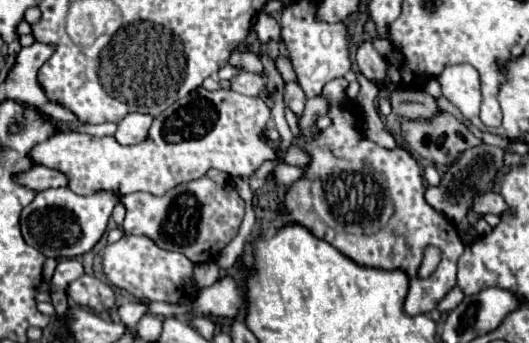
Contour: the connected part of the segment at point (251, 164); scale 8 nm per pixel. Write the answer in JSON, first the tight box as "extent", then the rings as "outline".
{"extent":[32,87,276,195],"outline":[[[198,87],[184,99],[172,103],[166,111],[154,117],[148,137],[138,145],[120,145],[112,135],[92,137],[88,133],[56,133],[44,143],[32,149],[32,159],[38,165],[58,169],[70,177],[70,189],[78,195],[90,195],[96,191],[114,191],[118,195],[128,195],[136,191],[146,191],[152,195],[166,195],[172,187],[180,183],[188,183],[206,175],[208,169],[226,171],[232,177],[250,177],[266,159],[274,157],[276,147],[260,139],[260,131],[270,121],[270,107],[260,97],[246,97],[236,91],[220,89],[208,91]]]}

